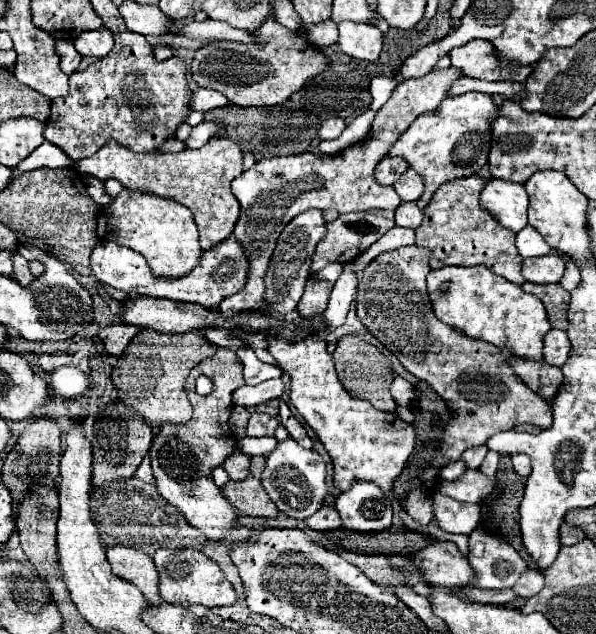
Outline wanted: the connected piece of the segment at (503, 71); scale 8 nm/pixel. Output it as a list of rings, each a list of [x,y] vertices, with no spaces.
[[[470,40],[464,46],[450,50],[452,66],[464,70],[464,76],[480,80],[512,80],[526,82],[532,74],[532,66],[512,66],[498,58],[492,42]]]

